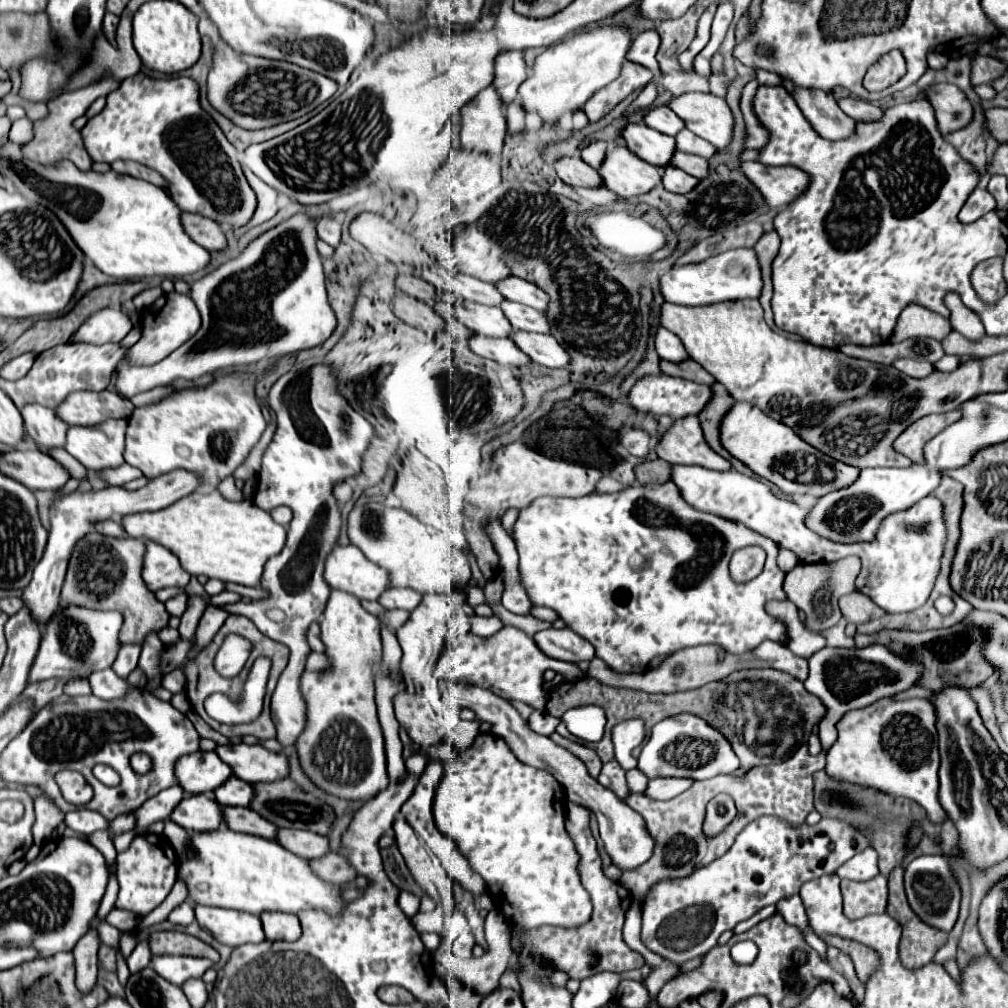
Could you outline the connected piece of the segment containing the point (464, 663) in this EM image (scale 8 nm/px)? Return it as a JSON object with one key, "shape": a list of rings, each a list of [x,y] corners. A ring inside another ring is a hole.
{"shape":[[[502,627],[492,637],[478,637],[474,633],[448,637],[433,675],[439,680],[456,679],[468,685],[478,685],[478,687],[490,689],[494,695],[502,699],[508,699],[508,701],[516,699],[542,711],[546,705],[546,691],[542,689],[542,673],[546,669],[562,673],[570,681],[584,677],[584,673],[574,663],[550,659],[548,655],[544,655],[534,645],[534,639],[528,637],[524,631],[516,627]]]}

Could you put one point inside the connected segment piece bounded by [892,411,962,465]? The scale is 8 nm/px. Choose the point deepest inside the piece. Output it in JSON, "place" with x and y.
{"place":[911,441]}

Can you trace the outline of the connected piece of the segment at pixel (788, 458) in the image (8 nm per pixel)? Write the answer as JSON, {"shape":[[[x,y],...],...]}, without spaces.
{"shape":[[[736,401],[722,417],[720,443],[732,457],[742,461],[762,479],[778,485],[786,495],[810,493],[814,497],[822,497],[834,489],[850,485],[858,477],[858,469],[822,455],[818,449],[802,441],[788,425],[764,415],[758,407],[742,401]]]}

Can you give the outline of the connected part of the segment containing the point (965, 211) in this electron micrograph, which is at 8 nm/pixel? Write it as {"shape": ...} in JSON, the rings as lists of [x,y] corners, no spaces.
{"shape":[[[976,187],[976,189],[970,193],[970,197],[966,199],[964,207],[960,209],[958,219],[960,219],[962,223],[972,223],[972,221],[980,219],[984,213],[994,211],[994,209],[996,209],[994,197],[992,197],[986,189],[978,189],[978,187]]]}

